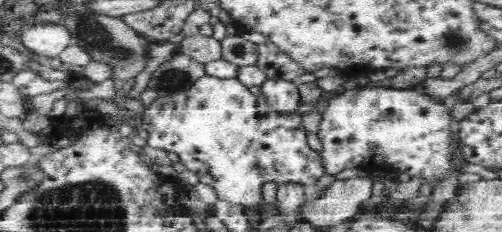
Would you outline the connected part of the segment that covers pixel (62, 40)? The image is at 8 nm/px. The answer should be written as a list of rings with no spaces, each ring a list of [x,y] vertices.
[[[33,22],[22,29],[22,43],[33,54],[57,57],[73,42],[69,30],[60,23]]]

